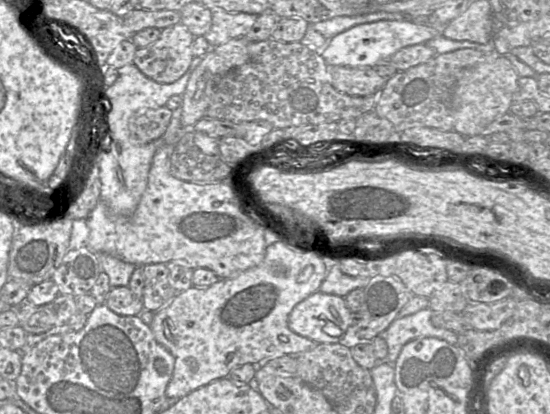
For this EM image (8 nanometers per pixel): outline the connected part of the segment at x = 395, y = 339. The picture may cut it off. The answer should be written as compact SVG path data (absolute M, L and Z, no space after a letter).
M425 308L403 318L397 317L379 335L387 345L388 354L383 360L376 359L376 366L382 363L394 366L403 346L417 338L434 337L456 345L458 334L448 329L435 327L431 323L431 316L432 310Z

